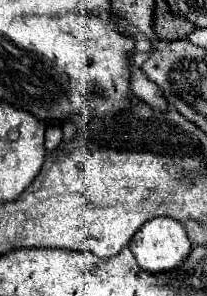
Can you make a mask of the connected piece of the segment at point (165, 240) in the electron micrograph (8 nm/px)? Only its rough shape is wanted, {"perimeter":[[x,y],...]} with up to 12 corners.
{"perimeter":[[179,220],[145,222],[129,244],[147,272],[177,268],[191,252]]}

